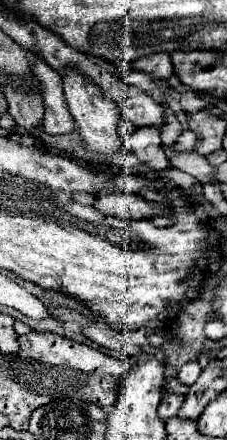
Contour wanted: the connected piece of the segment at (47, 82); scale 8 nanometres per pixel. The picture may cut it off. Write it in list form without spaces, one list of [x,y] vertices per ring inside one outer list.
[[[37,56],[35,64],[33,64],[33,74],[39,80],[41,92],[43,92],[43,104],[45,104],[43,128],[45,128],[45,132],[47,134],[73,132],[75,122],[65,104],[61,76],[51,66],[47,66],[47,62],[41,56]]]

